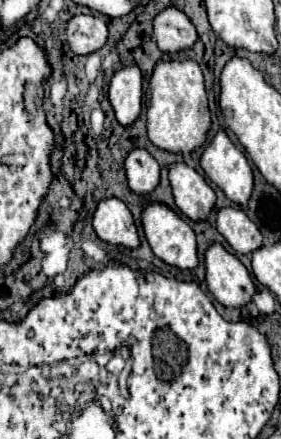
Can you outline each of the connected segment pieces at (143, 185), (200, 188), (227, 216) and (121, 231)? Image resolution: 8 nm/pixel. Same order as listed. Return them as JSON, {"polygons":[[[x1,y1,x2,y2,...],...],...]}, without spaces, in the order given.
{"polygons":[[[133,148,125,156,127,184,135,194,149,194,159,184,159,164,143,148]],[[185,162,169,166,169,182,175,206,191,220,205,220,215,206,215,192,211,186]],[[219,208,215,216,217,232,237,254,251,254,263,246,263,236,241,208]],[[105,198,93,212,95,234,109,244,123,244,127,248,139,246,137,228,129,208,119,198]]]}

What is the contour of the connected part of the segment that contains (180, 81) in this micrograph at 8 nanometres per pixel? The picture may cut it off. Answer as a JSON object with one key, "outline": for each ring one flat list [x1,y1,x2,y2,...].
{"outline":[[159,60,149,78,149,100,145,104,147,136,161,150,191,152,205,142,211,126,207,92,201,68,195,60]]}

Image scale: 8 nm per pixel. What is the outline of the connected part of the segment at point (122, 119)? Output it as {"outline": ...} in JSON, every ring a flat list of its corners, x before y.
{"outline":[[135,62,119,68,109,82,109,102,115,110,119,124,129,126,137,120,141,112,141,72]]}

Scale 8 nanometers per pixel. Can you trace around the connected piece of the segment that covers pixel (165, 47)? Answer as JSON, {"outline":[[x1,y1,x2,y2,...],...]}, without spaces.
{"outline":[[167,6,153,20,155,42,163,52,179,52,195,44,197,32,191,20,175,6]]}

